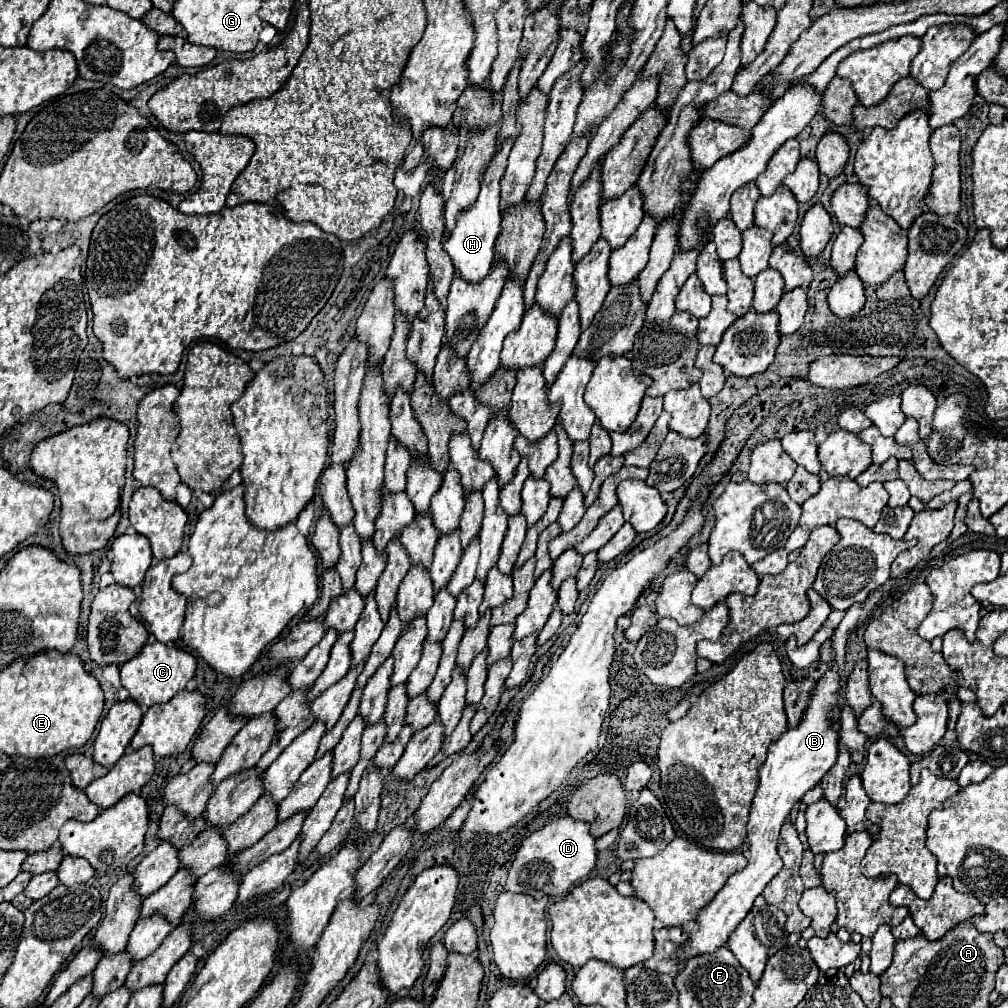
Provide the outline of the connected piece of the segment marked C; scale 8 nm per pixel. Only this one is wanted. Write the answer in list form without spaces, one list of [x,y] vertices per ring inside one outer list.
[[[156,641],[156,643],[146,643],[136,657],[126,661],[120,669],[120,675],[122,675],[122,685],[130,693],[130,699],[134,699],[142,707],[150,707],[154,703],[170,701],[172,695],[176,695],[186,687],[194,671],[196,671],[196,657],[192,653]]]

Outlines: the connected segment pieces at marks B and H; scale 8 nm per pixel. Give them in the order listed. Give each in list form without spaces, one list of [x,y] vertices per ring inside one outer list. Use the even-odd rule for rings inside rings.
[[[828,669],[822,679],[818,679],[808,707],[802,715],[802,721],[794,727],[784,731],[770,747],[768,747],[768,759],[760,767],[760,783],[756,789],[756,795],[752,799],[750,809],[750,821],[748,821],[748,839],[750,839],[750,859],[744,871],[730,875],[722,891],[714,897],[714,901],[704,907],[696,919],[700,929],[696,933],[690,933],[690,939],[686,947],[680,951],[678,959],[686,961],[694,955],[702,953],[714,953],[714,949],[722,947],[730,933],[740,925],[740,921],[746,917],[746,913],[752,909],[754,899],[762,893],[762,889],[770,883],[774,875],[782,869],[782,859],[776,851],[776,841],[780,835],[780,829],[784,821],[788,819],[794,805],[804,797],[806,791],[816,787],[824,775],[834,767],[838,757],[838,721],[832,721],[832,711],[838,707],[838,697],[842,689],[842,679],[836,669]]]
[[[506,139],[502,143],[500,153],[496,153],[492,157],[490,165],[486,167],[486,171],[480,179],[480,195],[478,195],[476,203],[472,207],[468,207],[458,217],[458,223],[456,223],[450,239],[444,243],[444,251],[450,255],[456,273],[460,275],[460,279],[464,279],[468,283],[480,283],[492,269],[494,243],[496,243],[496,237],[500,235],[500,221],[502,221],[502,215],[500,215],[500,179],[504,175],[506,159],[508,159],[512,145],[514,145],[514,141]]]

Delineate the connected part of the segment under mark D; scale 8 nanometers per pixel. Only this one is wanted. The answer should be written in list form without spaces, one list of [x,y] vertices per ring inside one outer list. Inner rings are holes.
[[[562,815],[522,841],[510,867],[506,889],[512,893],[528,893],[532,897],[560,897],[588,877],[588,873],[596,867],[596,859],[596,839],[590,835],[590,827],[570,815]]]

